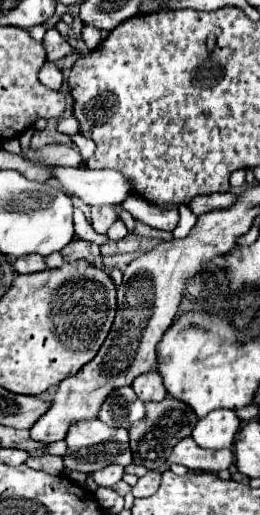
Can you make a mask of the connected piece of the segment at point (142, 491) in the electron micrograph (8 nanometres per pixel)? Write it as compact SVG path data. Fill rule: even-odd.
M148 471L144 477L138 479L138 483L132 487L132 495L134 497L150 497L156 493L158 485L160 485L160 471Z

